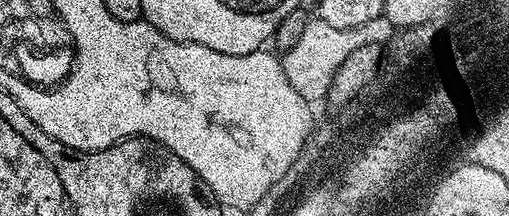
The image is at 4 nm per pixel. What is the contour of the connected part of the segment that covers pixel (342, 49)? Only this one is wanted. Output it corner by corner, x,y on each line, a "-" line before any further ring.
309,19
305,29
302,30
302,39
294,43
294,47
283,50
282,64
286,71
286,79
302,99
310,103
317,103
329,96
331,84
342,63
346,61
360,47
369,44
369,30
362,29
343,29
334,27
330,23
319,19

